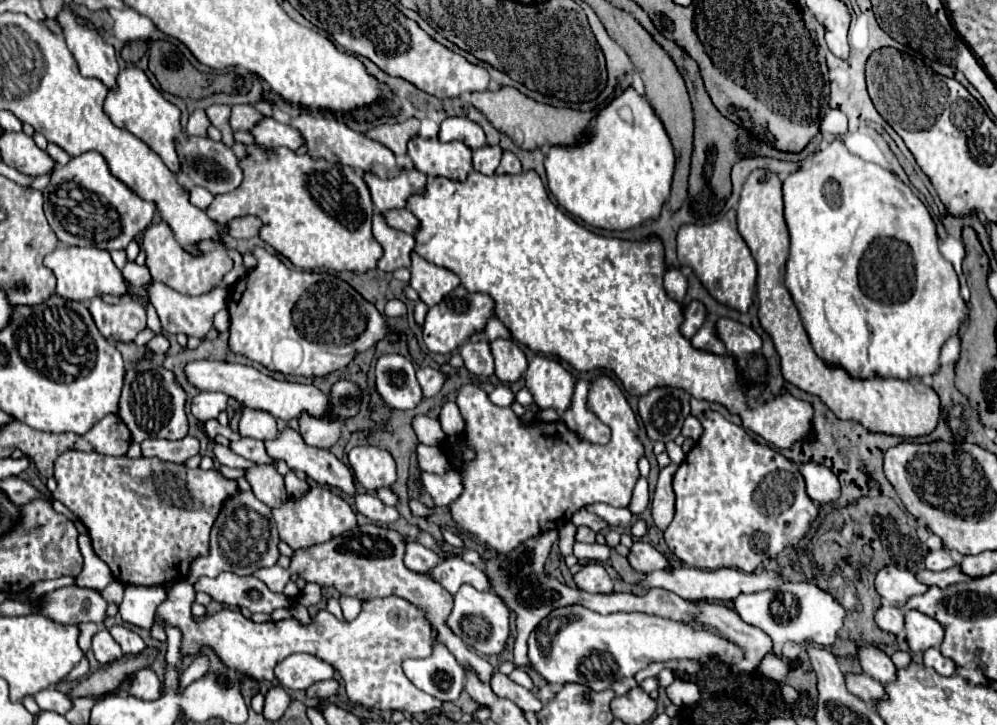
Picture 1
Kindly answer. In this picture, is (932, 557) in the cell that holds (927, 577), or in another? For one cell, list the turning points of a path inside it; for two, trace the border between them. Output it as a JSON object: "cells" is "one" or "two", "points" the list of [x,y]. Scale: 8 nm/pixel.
{"cells":"two","points":[[926,569],[940,572],[943,570],[951,569],[953,566],[956,566],[957,564]]}

